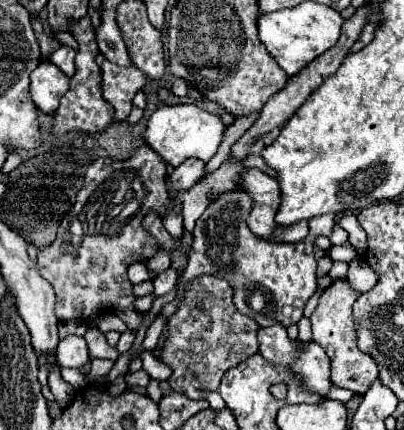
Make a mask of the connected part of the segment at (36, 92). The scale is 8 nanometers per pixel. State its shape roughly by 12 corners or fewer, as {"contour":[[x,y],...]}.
{"contour":[[49,60],[31,74],[31,98],[53,114],[69,78]]}

